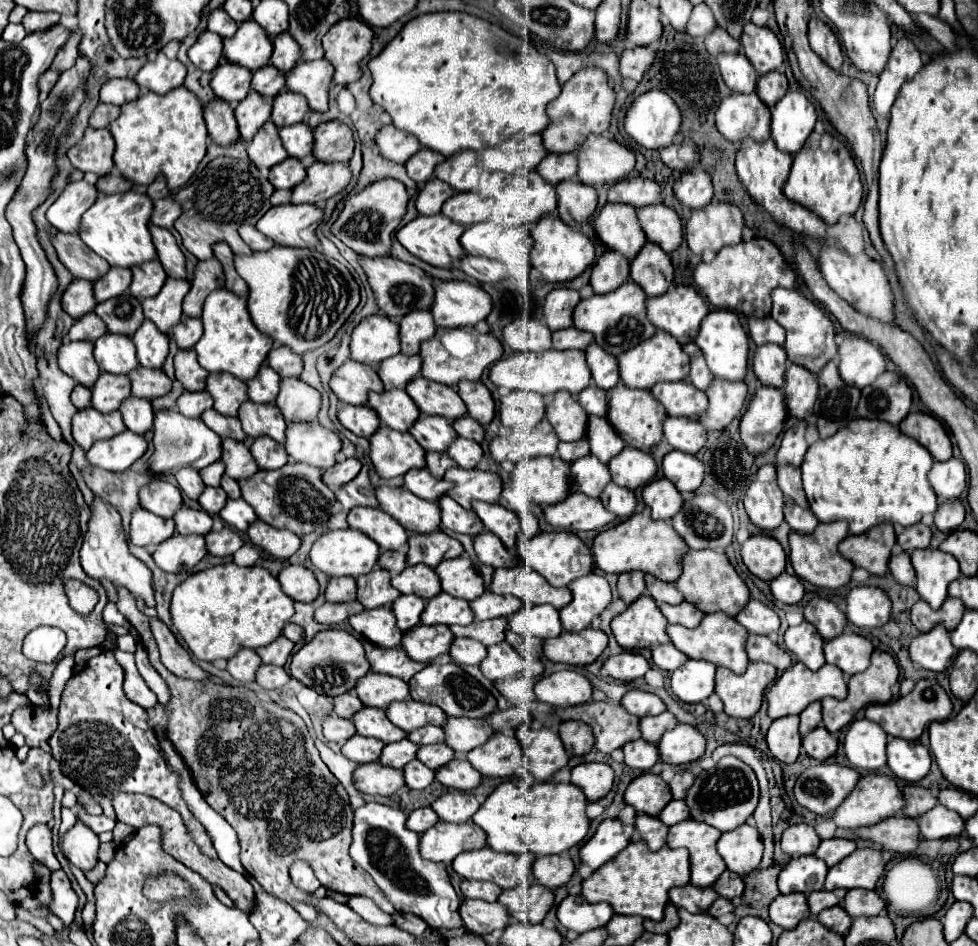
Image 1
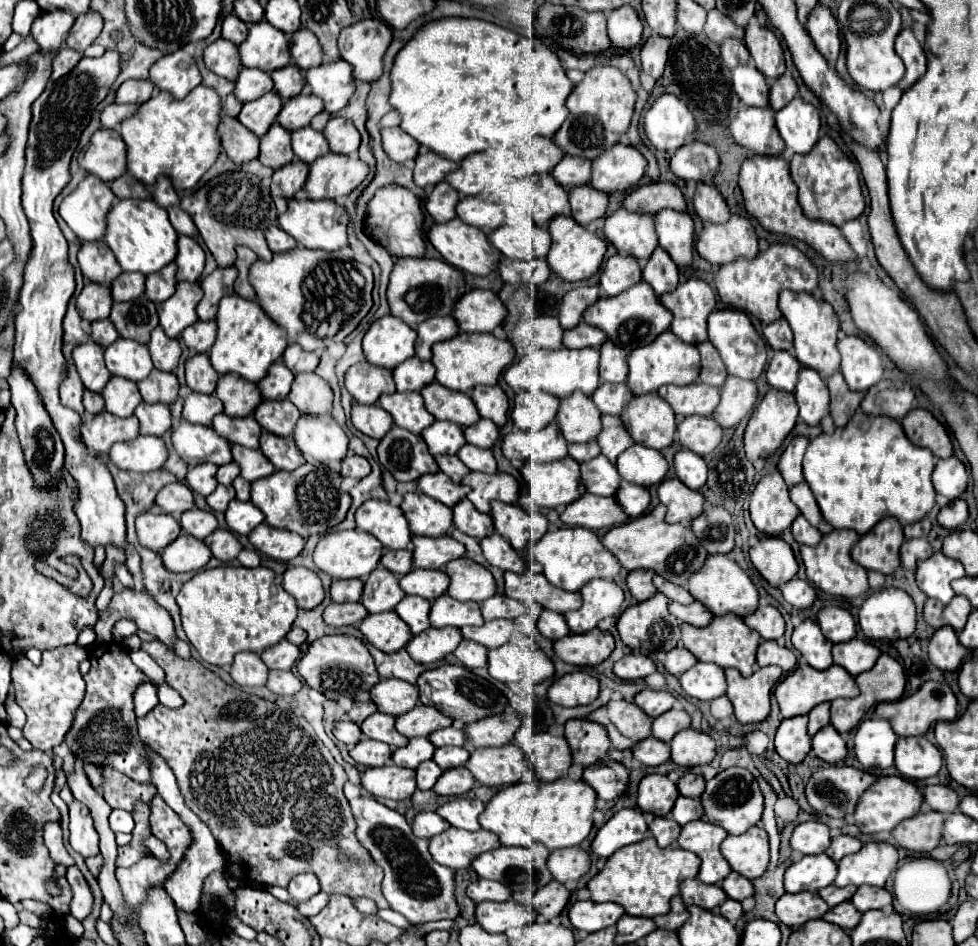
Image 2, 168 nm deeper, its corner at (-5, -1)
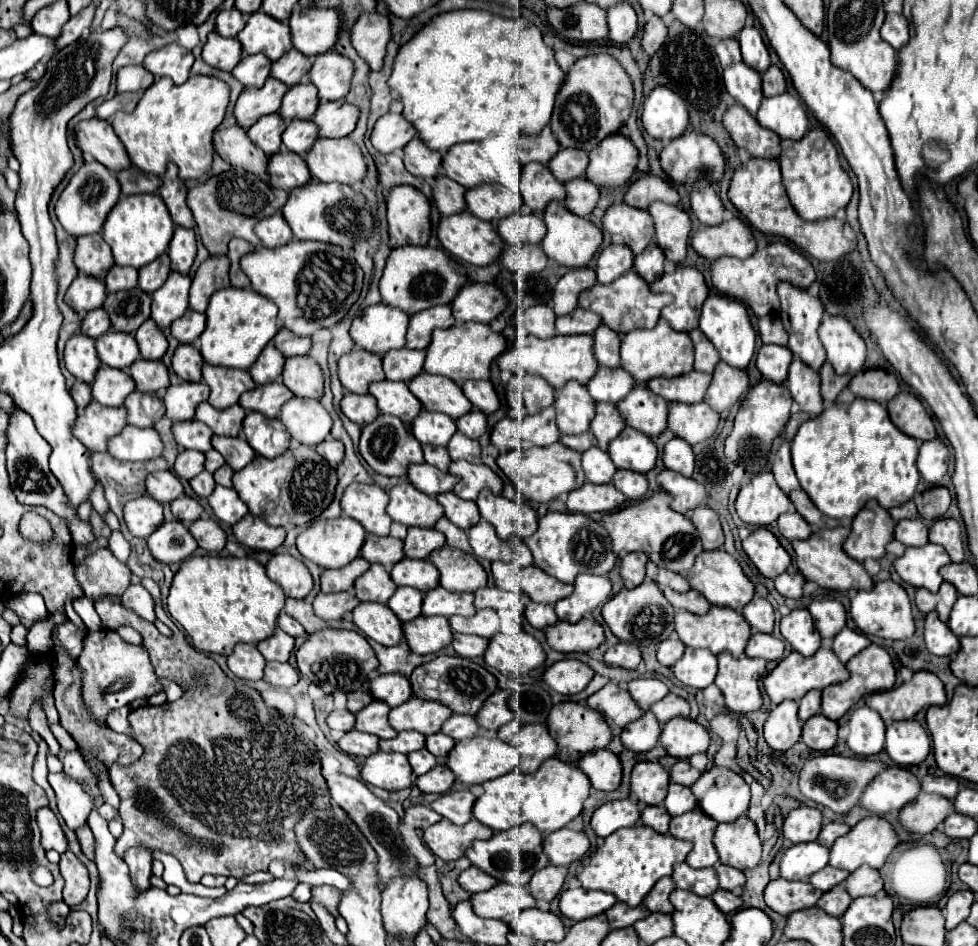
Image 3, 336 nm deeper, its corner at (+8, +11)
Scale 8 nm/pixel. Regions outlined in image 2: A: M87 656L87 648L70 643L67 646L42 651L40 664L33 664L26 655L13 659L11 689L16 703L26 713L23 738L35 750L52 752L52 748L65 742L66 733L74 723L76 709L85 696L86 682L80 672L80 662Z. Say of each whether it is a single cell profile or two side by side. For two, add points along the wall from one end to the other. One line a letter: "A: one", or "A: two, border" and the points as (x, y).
A: one

